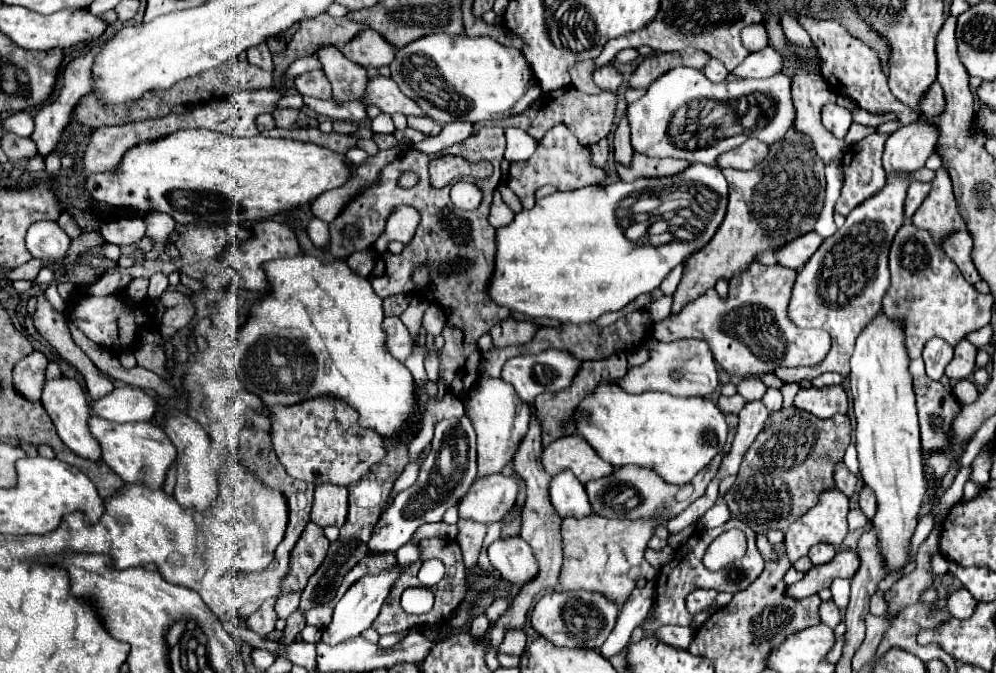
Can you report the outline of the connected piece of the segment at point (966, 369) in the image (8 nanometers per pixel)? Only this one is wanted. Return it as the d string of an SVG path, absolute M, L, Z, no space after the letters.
M963 339L963 341L955 347L955 357L953 357L953 361L947 365L945 375L947 375L949 379L953 379L953 381L967 379L967 377L975 371L975 355L977 355L977 347Z

